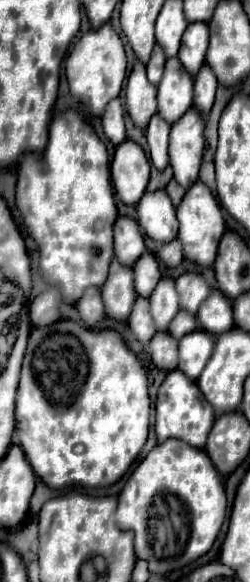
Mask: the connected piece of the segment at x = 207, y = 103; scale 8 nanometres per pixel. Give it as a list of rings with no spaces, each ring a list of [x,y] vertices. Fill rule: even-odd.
[[[203,64],[201,70],[195,74],[195,98],[193,98],[193,106],[199,106],[199,110],[203,110],[203,116],[207,116],[213,106],[217,84],[219,82],[211,66]]]

